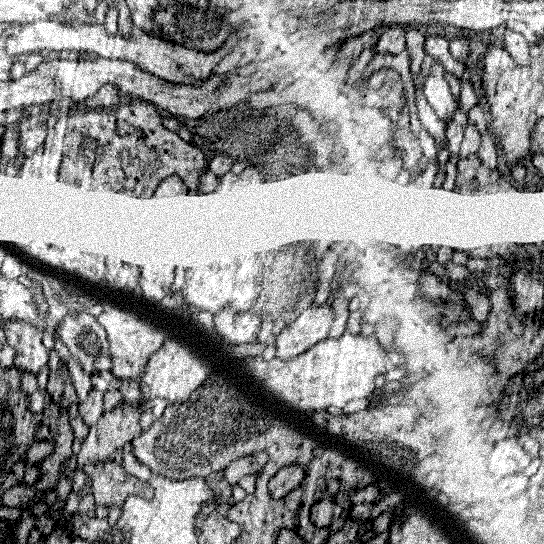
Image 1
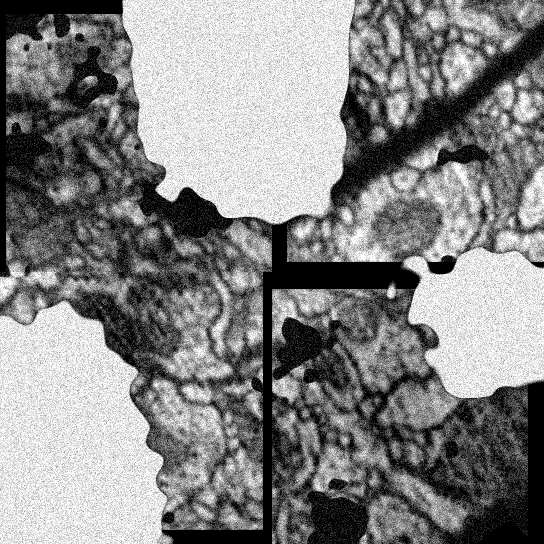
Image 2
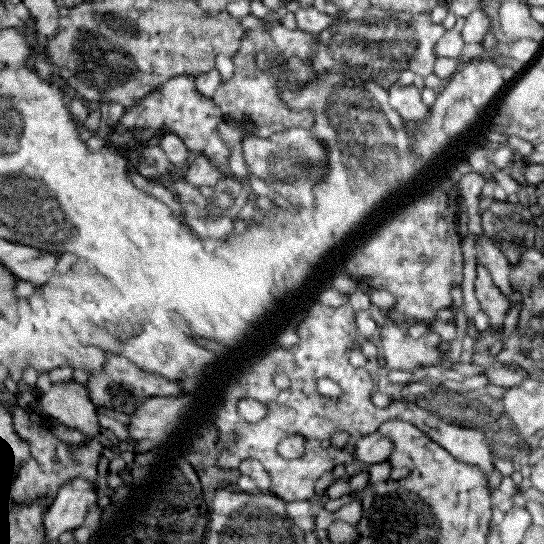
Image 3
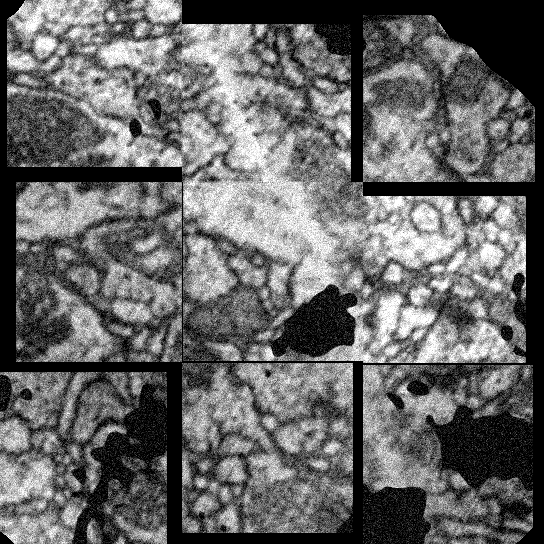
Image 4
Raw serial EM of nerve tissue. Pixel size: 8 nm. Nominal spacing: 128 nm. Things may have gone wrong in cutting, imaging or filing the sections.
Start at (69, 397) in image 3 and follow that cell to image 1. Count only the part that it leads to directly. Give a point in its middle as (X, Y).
(27, 341)

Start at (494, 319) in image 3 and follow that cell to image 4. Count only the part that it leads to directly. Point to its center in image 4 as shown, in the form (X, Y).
(494, 381)

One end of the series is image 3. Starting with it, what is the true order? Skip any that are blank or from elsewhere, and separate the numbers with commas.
3, 4, 2, 1

